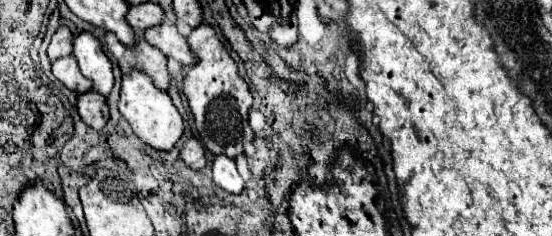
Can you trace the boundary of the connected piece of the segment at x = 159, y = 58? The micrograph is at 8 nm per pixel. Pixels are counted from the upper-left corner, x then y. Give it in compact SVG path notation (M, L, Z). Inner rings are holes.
M135 30L135 46L133 48L125 48L117 36L113 36L111 32L105 32L105 46L107 50L113 54L113 58L119 62L119 68L123 74L127 74L131 68L147 74L153 78L153 84L161 90L167 90L169 86L169 72L167 72L167 58L163 56L163 52L157 52L157 48L153 48L145 38L143 32Z

